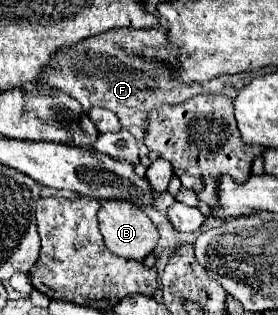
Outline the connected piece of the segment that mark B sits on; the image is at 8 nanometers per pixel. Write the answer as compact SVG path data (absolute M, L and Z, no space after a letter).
M121 200L101 202L97 218L99 218L101 234L105 238L105 246L113 254L117 254L121 258L127 258L127 260L143 262L145 256L155 250L157 240L159 240L159 232L157 232L157 228L153 226L153 222L147 218L147 214L141 208L137 208L137 206L129 204L129 202L121 202Z

